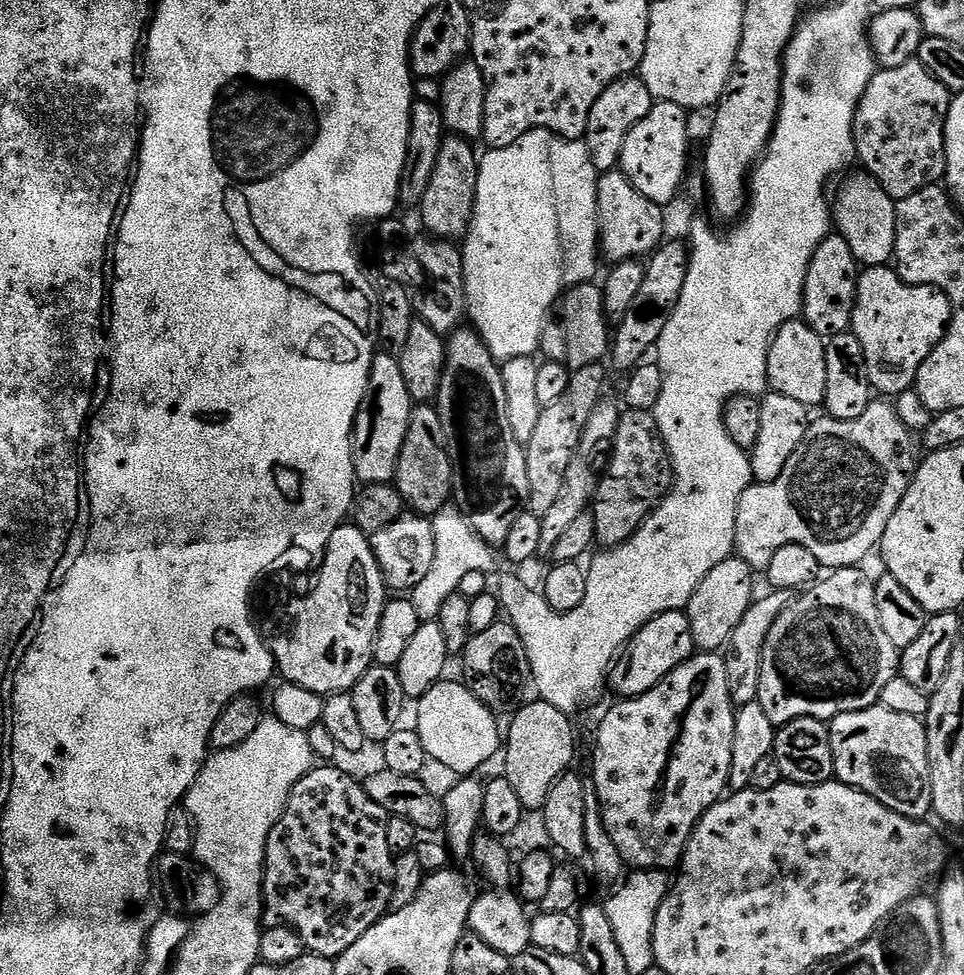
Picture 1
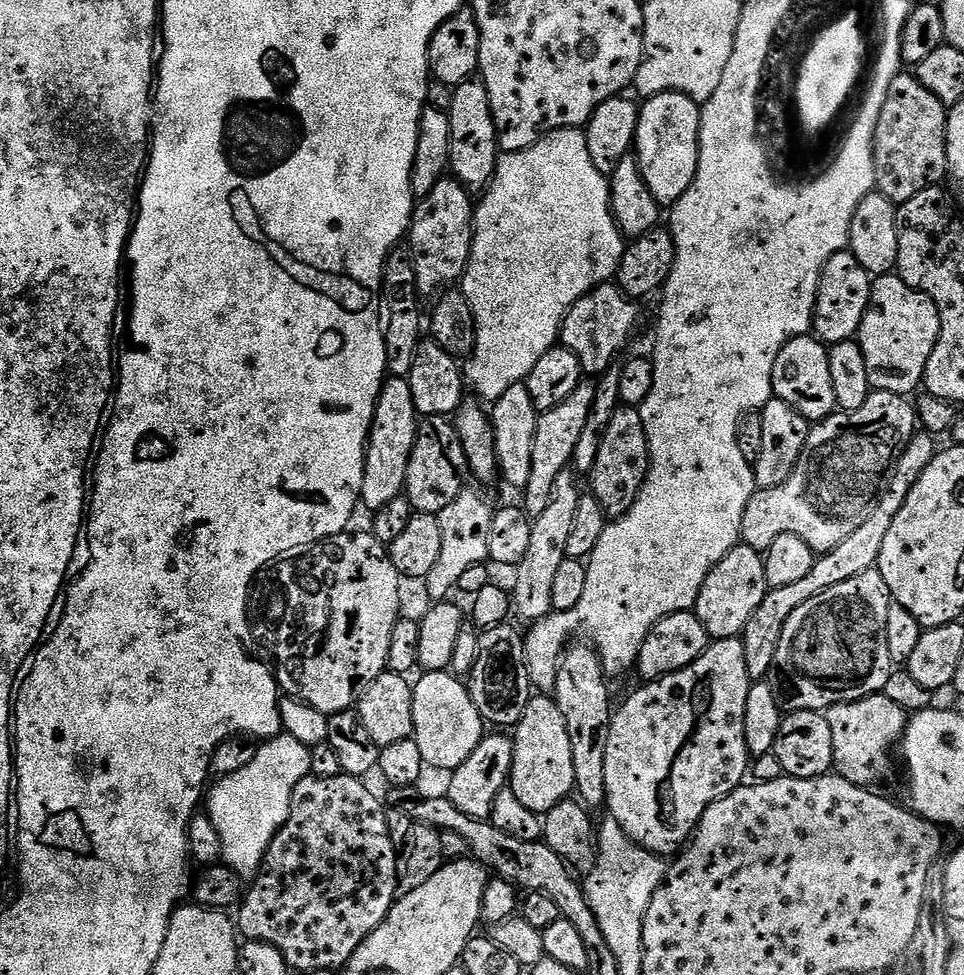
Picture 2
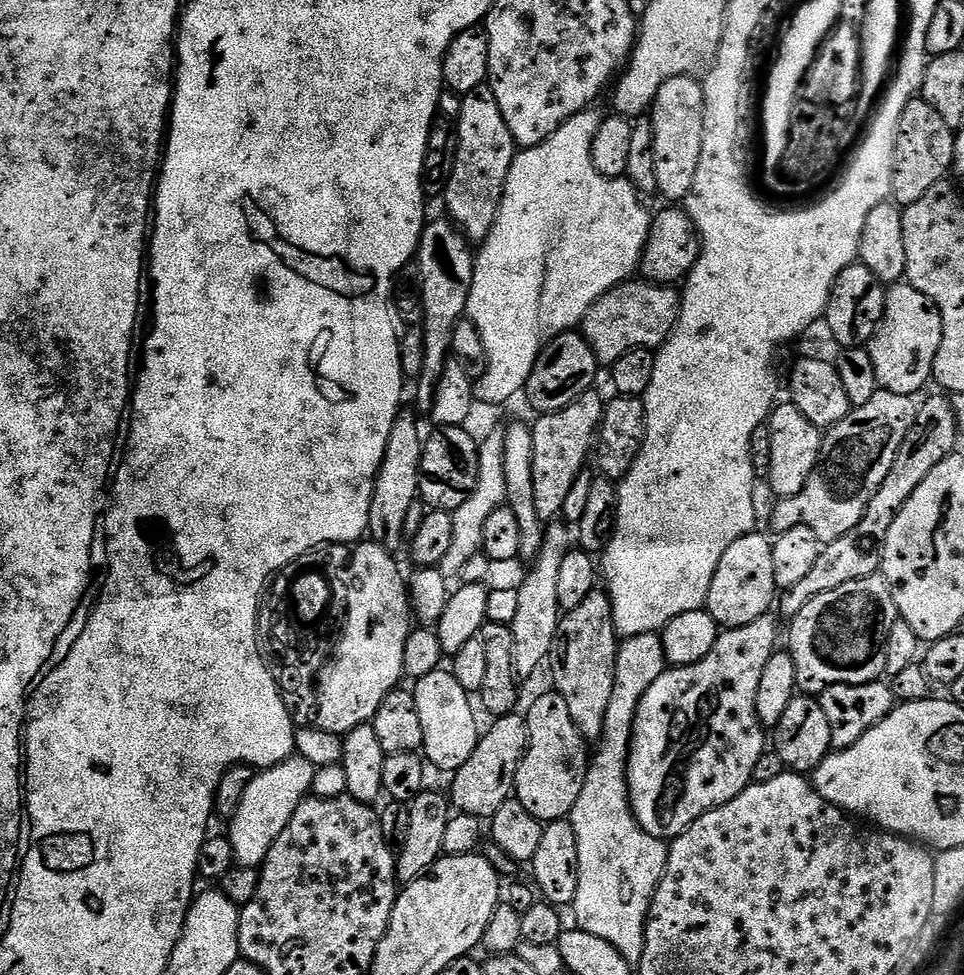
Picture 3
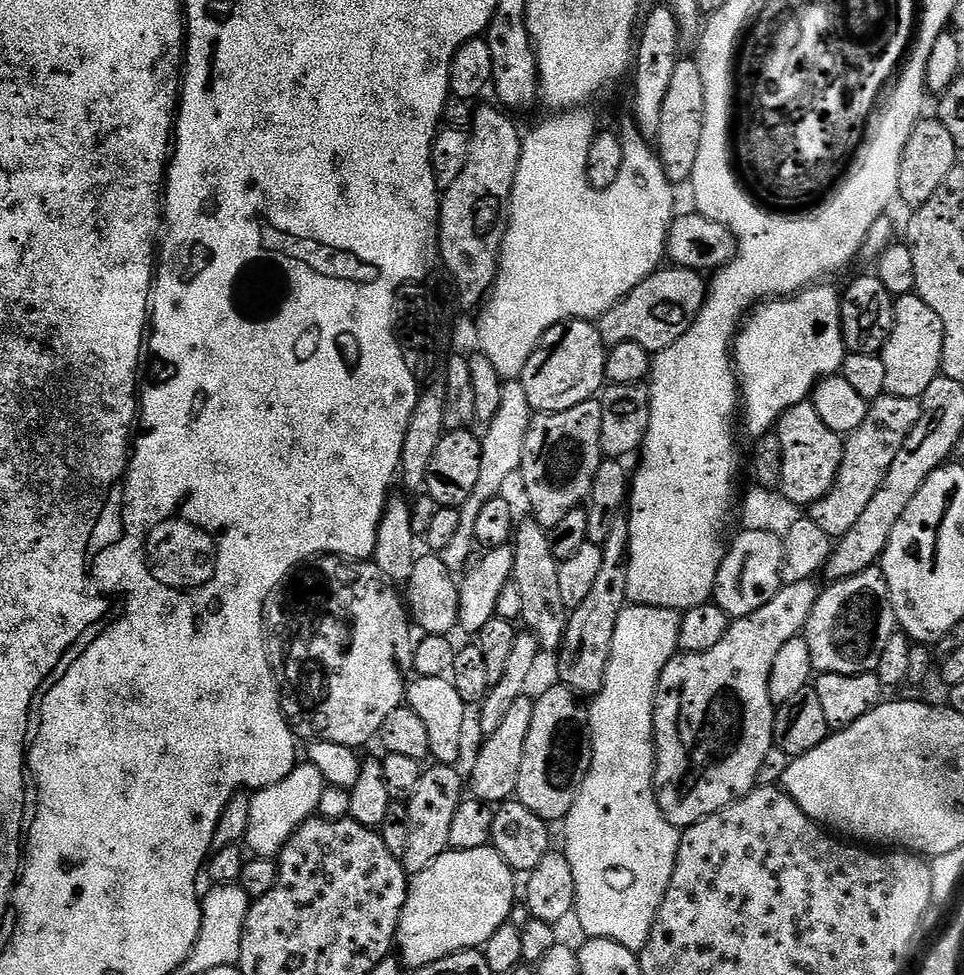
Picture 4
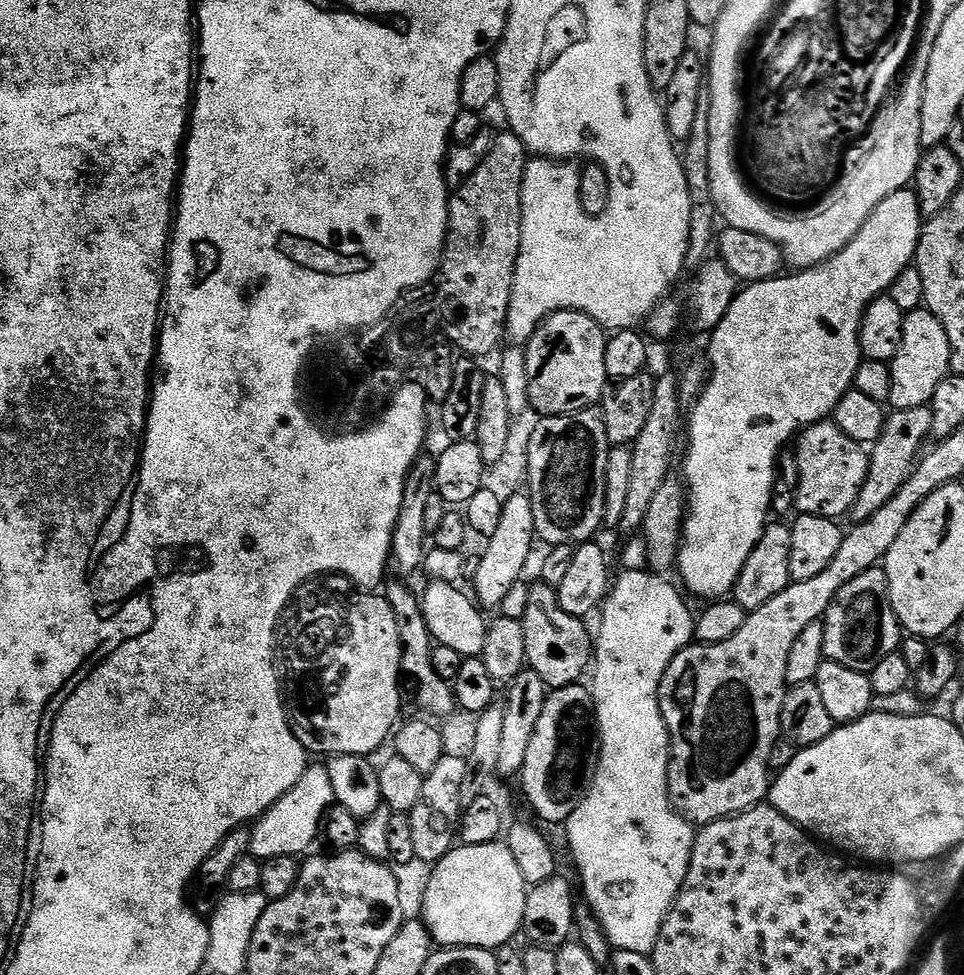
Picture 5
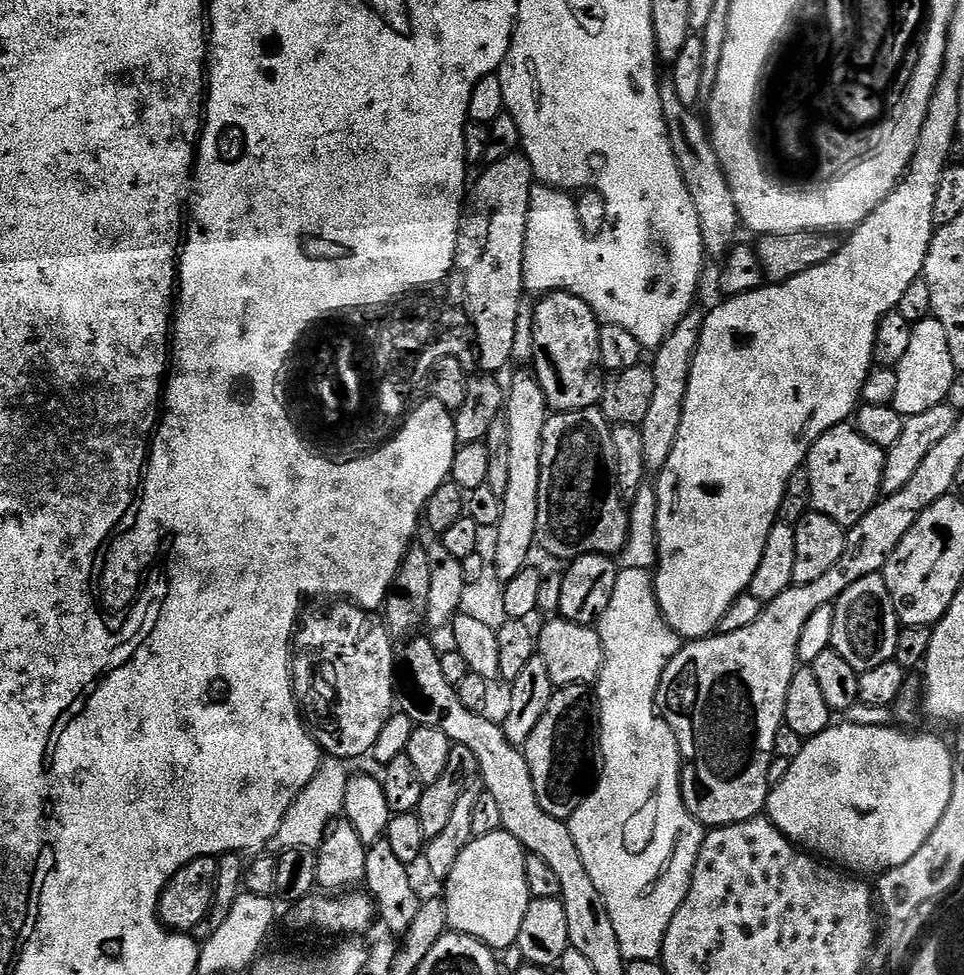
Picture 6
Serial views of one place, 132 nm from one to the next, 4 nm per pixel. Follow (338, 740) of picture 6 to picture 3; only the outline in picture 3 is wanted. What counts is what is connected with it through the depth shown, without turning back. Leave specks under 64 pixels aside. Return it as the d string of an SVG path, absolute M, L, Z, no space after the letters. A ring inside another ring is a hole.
M371 538L355 544L336 544L336 552L332 556L332 577L336 579L336 589L344 600L348 600L348 604L352 604L348 633L344 636L344 644L340 644L340 660L328 668L324 688L320 688L320 724L324 724L324 730L335 736L343 737L344 733L371 722L376 717L378 706L382 706L386 697L396 691L405 679L406 638L413 630L414 617L412 606L408 603L405 573L400 573L392 556L395 555L389 549Z

